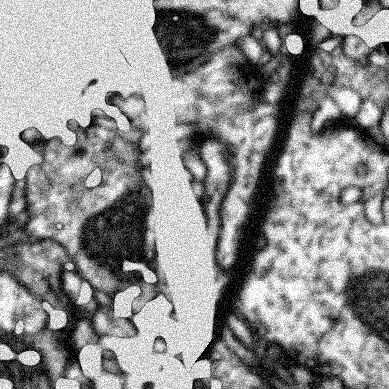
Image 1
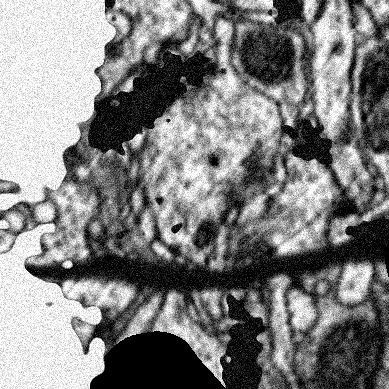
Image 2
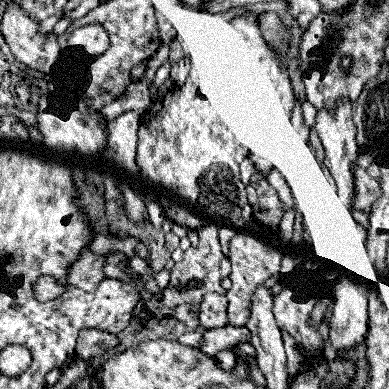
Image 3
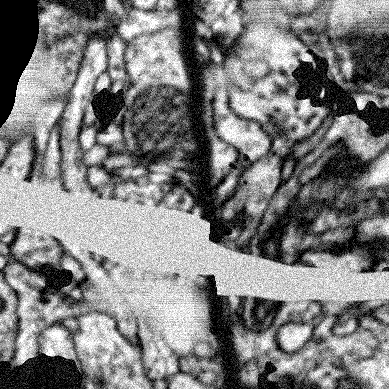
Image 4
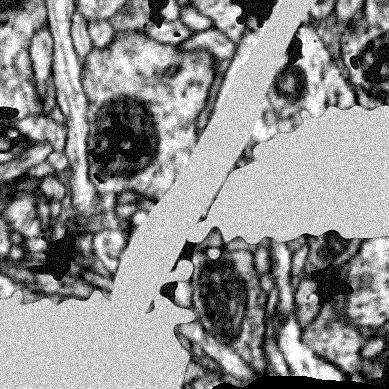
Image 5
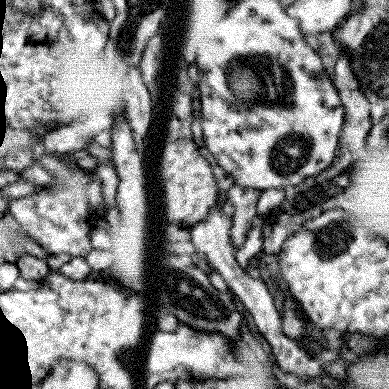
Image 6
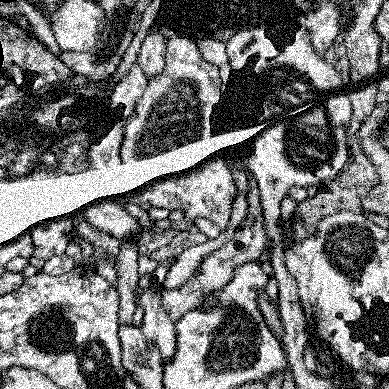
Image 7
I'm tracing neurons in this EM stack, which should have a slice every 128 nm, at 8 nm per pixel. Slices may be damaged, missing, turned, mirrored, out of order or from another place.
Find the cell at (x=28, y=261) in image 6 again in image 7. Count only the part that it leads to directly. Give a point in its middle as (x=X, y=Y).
(x=11, y=281)

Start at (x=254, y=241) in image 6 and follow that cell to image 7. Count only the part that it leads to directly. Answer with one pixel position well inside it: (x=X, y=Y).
(x=221, y=346)

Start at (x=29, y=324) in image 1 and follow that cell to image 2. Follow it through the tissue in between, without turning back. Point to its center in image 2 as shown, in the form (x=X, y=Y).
(x=353, y=283)

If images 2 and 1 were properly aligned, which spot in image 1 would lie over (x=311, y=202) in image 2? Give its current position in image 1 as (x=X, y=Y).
(x=71, y=179)

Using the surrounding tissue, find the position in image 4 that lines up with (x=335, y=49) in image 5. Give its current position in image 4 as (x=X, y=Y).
(x=315, y=31)

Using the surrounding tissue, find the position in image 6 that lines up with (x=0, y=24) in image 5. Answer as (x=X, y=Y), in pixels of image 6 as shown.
(x=43, y=49)

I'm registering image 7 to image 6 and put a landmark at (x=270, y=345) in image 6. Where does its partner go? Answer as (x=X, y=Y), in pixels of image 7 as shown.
(x=277, y=346)

